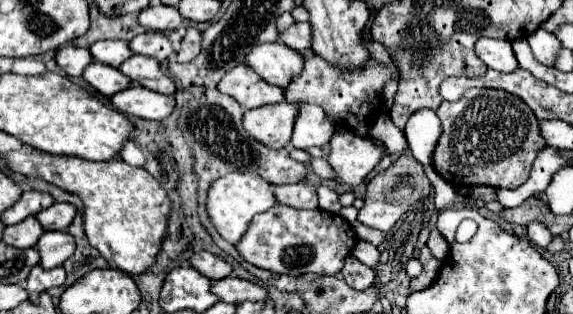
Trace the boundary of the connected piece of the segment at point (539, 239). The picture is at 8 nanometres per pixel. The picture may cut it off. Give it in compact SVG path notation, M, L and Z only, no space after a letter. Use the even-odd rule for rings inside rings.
M530 223L528 225L528 239L538 245L538 247L548 247L548 243L552 241L552 233L546 225L540 223Z

